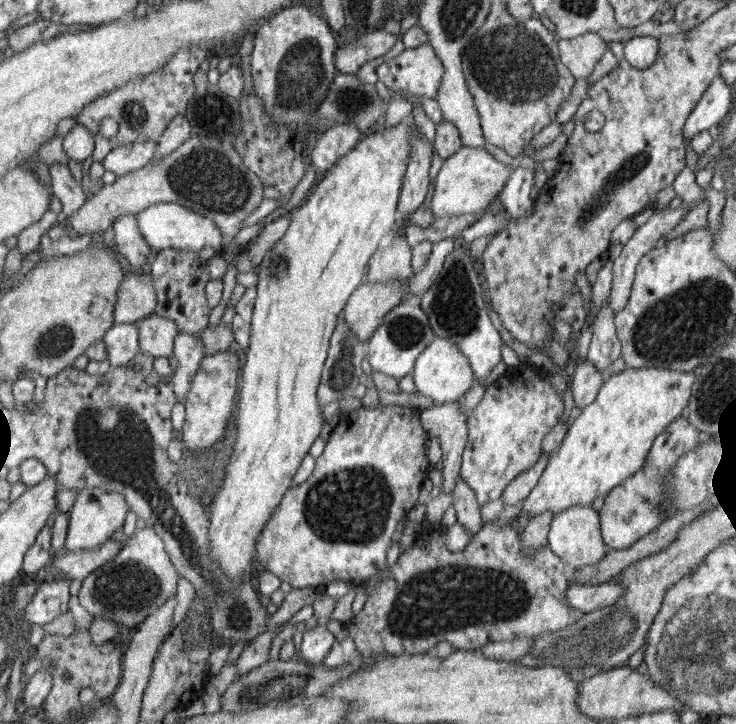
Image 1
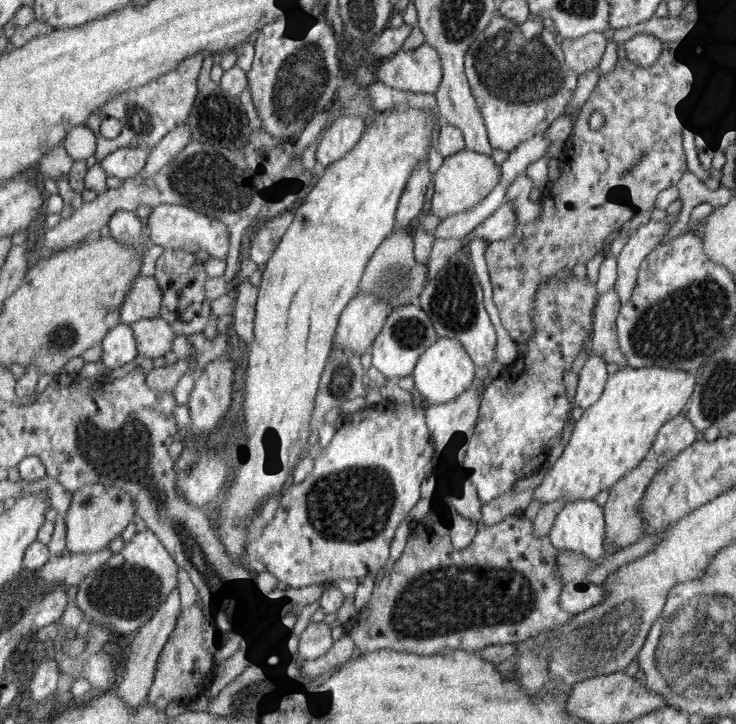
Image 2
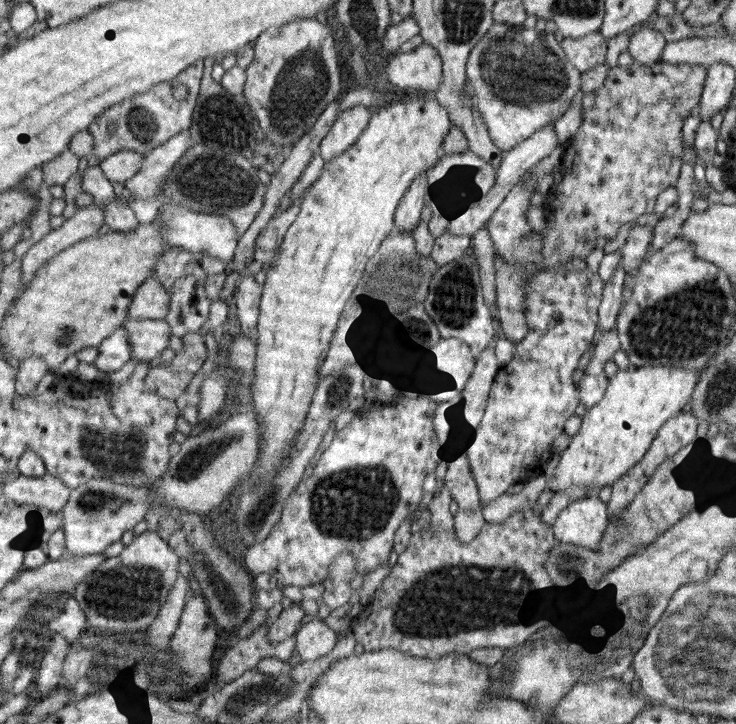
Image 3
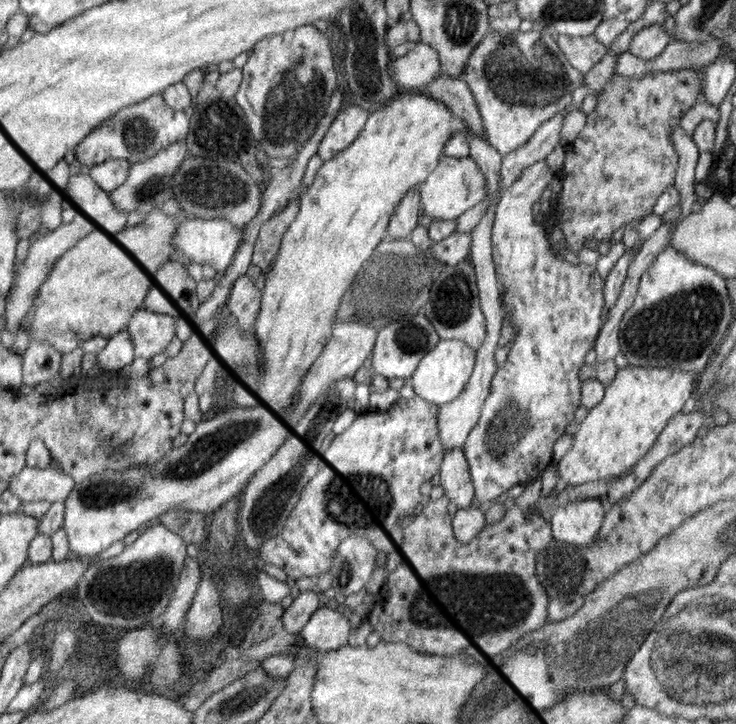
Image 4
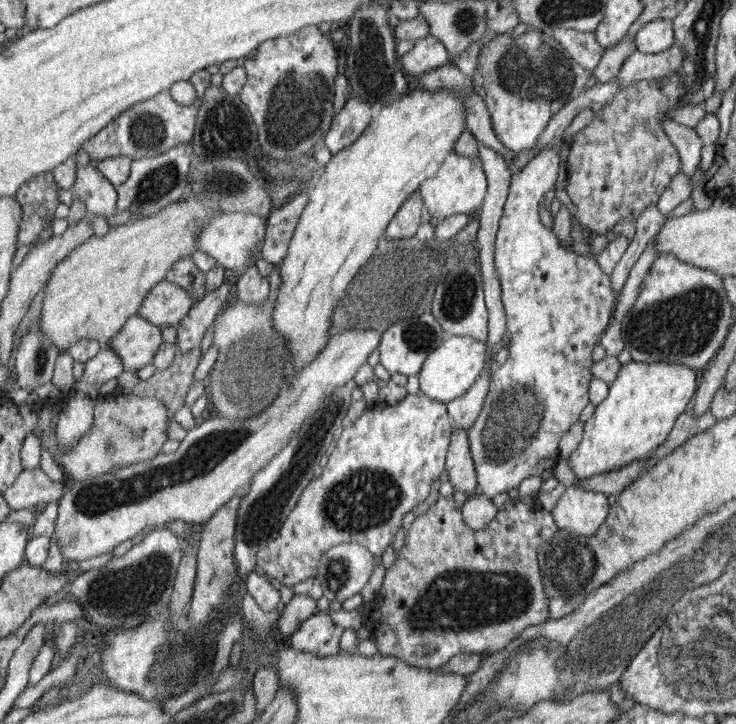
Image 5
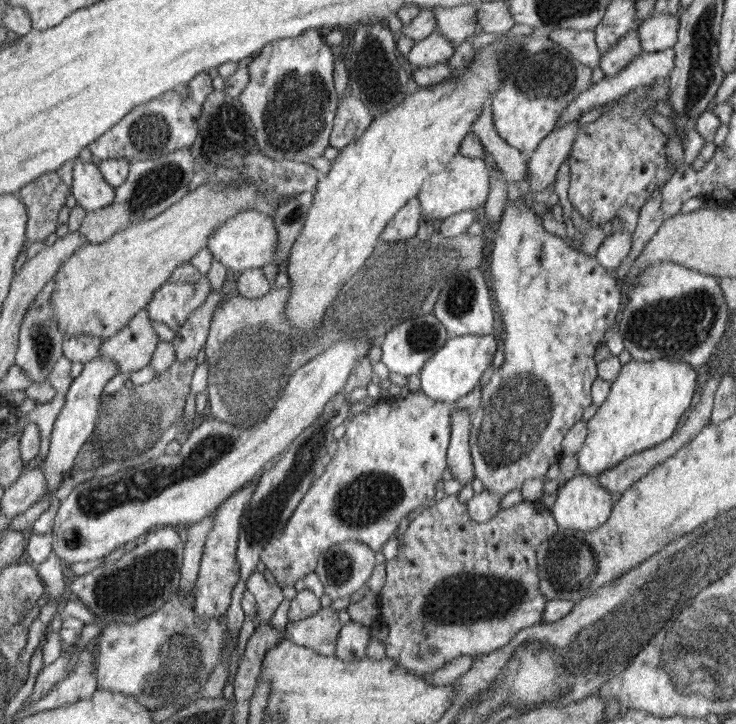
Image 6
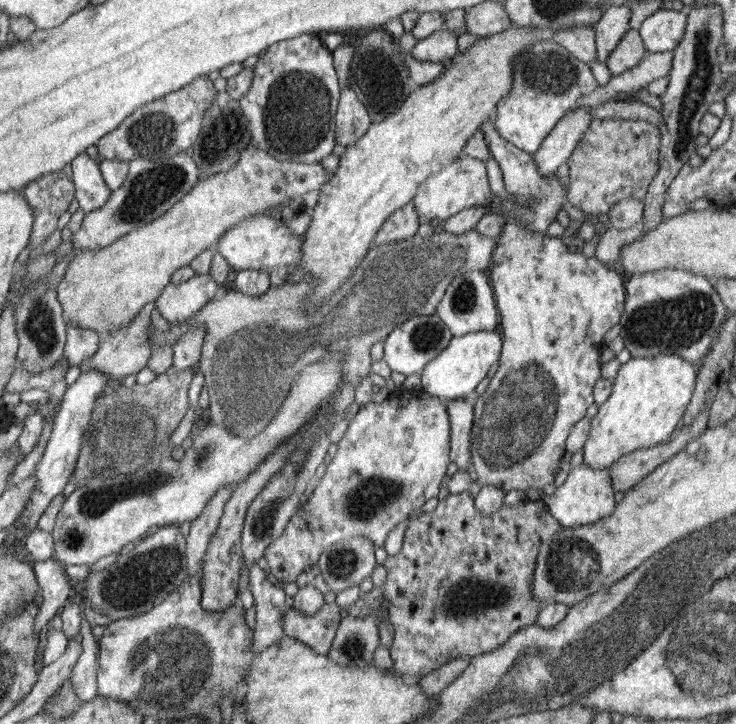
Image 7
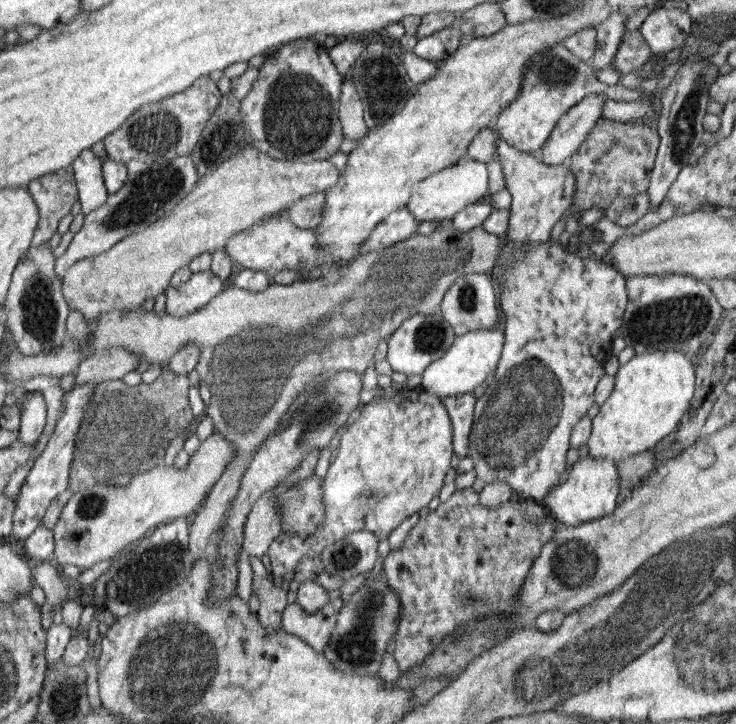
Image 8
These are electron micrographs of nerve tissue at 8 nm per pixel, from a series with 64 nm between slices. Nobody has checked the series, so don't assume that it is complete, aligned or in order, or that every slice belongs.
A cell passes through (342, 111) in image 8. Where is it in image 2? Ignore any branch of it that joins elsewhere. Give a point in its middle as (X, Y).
(346, 133)

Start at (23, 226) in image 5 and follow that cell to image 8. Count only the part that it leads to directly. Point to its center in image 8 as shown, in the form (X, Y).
(56, 193)

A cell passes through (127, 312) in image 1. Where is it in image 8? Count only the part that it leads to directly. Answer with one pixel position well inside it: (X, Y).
(202, 288)

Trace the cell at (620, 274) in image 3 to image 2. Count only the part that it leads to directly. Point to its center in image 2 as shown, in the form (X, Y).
(605, 343)

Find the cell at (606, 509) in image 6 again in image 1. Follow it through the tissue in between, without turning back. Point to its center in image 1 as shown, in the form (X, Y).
(576, 535)

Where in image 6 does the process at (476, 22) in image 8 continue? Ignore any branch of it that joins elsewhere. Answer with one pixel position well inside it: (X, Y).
(496, 17)

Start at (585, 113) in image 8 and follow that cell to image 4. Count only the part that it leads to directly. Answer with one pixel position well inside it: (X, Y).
(558, 308)

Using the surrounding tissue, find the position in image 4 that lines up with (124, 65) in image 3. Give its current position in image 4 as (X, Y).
(118, 70)

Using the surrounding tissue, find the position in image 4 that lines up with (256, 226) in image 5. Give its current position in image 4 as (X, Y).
(250, 231)

